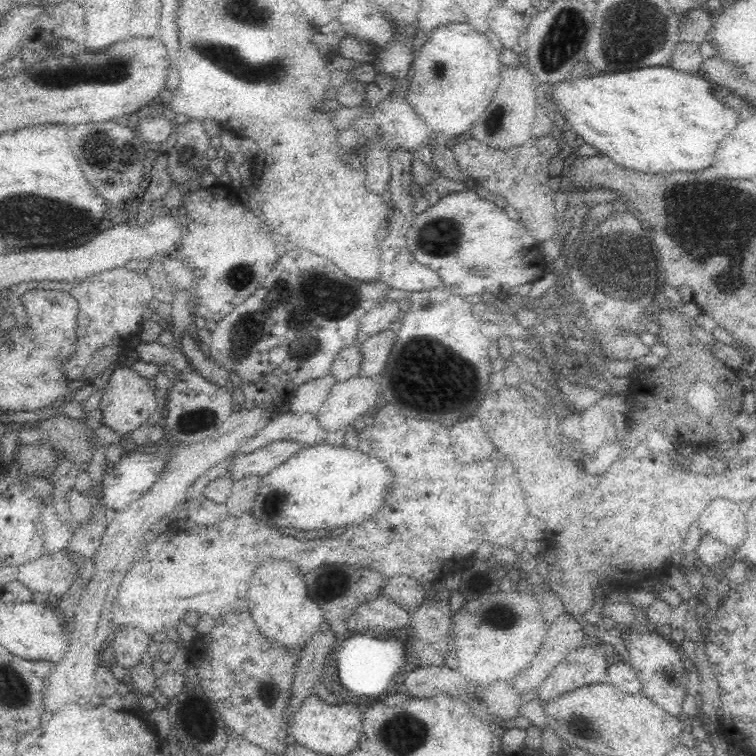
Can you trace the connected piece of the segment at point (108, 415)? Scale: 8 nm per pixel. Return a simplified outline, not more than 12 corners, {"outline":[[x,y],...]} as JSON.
{"outline":[[116,365],[98,407],[120,435],[142,435],[155,388]]}

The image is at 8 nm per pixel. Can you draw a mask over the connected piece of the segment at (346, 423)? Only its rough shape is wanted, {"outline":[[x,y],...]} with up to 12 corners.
{"outline":[[375,378],[336,383],[315,413],[329,434],[364,422]]}

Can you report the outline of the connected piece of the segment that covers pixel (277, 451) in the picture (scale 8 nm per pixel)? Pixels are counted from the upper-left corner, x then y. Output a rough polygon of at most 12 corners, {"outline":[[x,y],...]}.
{"outline":[[276,440],[250,454],[236,452],[233,482],[264,476],[302,443]]}

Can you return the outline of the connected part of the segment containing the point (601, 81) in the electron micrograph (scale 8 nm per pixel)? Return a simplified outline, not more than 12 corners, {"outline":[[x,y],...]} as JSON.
{"outline":[[668,66],[554,86],[558,119],[639,173],[708,168],[738,114]]}

